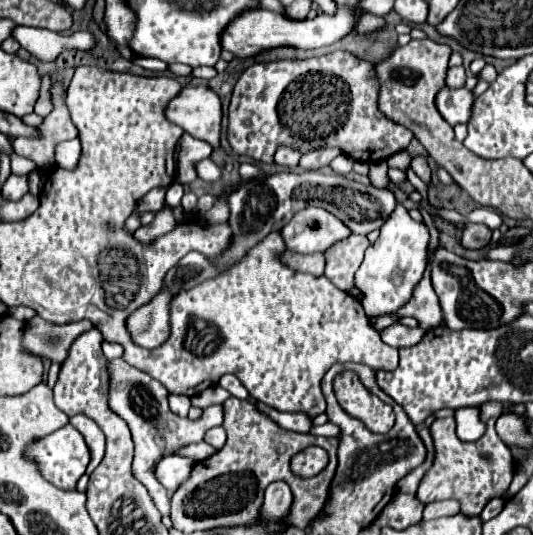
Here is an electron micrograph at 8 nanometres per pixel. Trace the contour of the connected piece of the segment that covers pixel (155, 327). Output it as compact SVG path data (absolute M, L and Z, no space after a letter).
M168 286L146 306L136 310L128 318L128 330L144 348L154 348L154 344L162 344L162 340L168 338L168 302L170 294L176 294Z

